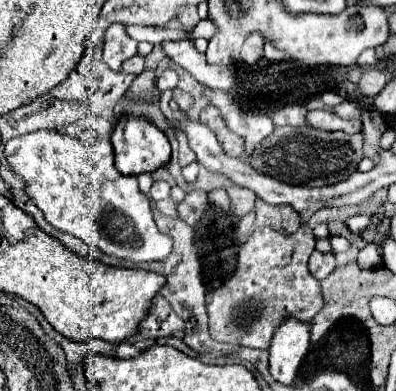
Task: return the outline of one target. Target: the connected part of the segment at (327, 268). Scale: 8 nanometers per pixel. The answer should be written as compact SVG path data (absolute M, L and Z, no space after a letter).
M313 251L313 255L309 257L309 271L315 279L325 279L327 275L331 275L335 269L335 257L329 253L321 253L321 251Z

